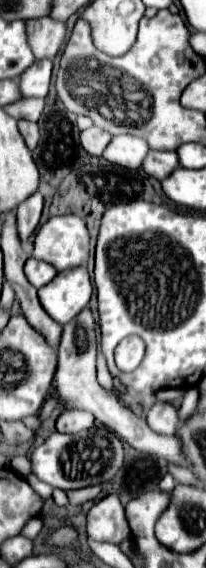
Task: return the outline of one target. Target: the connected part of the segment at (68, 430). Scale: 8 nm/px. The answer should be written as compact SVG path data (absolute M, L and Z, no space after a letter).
M63 410L61 416L57 418L57 430L63 434L77 434L93 426L95 426L93 414L87 414L83 410Z

